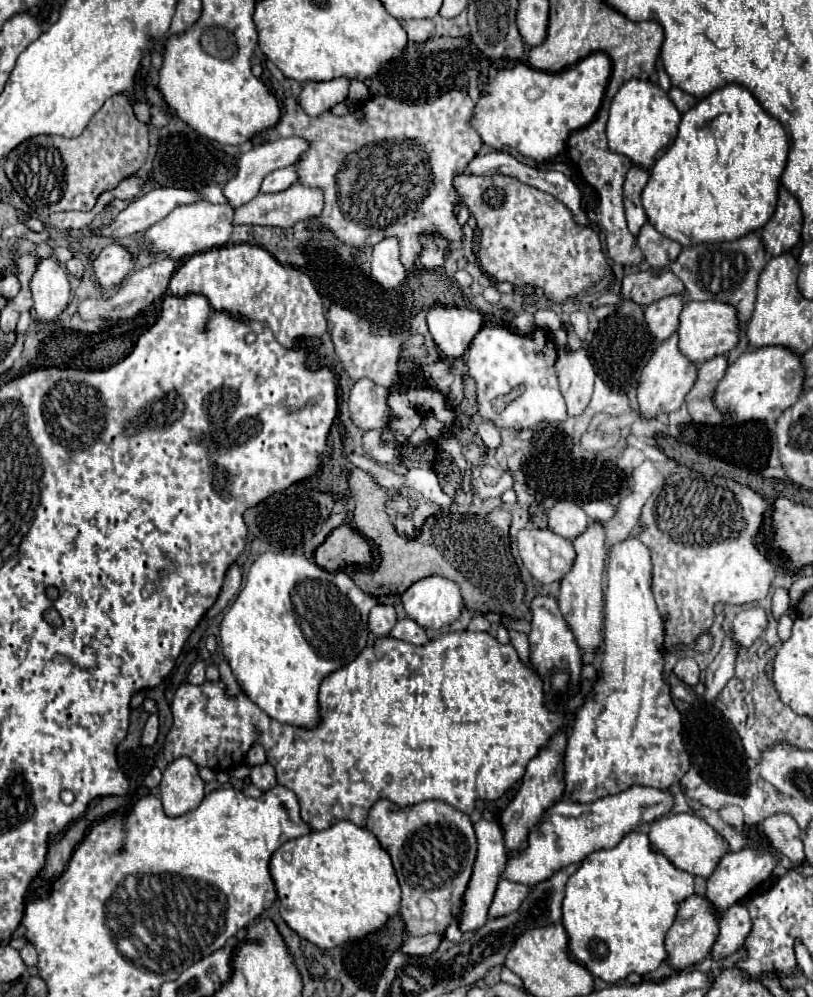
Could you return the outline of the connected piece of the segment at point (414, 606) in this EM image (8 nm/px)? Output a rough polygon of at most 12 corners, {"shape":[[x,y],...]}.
{"shape":[[429,576],[401,594],[421,628],[453,624],[463,596],[453,580]]}

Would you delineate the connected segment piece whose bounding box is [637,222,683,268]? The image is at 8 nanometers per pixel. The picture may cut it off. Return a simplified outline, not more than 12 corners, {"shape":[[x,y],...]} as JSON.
{"shape":[[649,222],[637,244],[651,268],[667,268],[683,248]]}

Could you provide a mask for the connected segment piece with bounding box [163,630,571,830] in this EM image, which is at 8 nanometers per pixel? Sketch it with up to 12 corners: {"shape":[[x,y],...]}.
{"shape":[[377,638],[319,724],[181,684],[165,760],[261,744],[311,830],[471,814],[571,716],[511,644]]}

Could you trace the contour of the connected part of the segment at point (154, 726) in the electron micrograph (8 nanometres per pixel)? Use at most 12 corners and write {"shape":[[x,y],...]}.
{"shape":[[151,714],[143,728],[143,744],[153,746],[159,734],[159,716]]}

